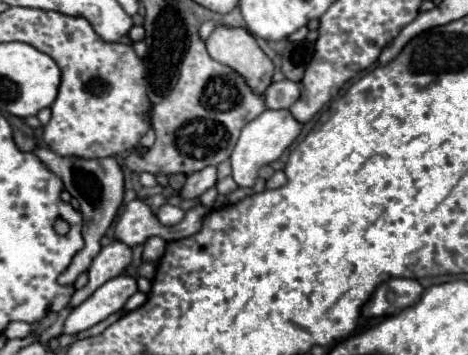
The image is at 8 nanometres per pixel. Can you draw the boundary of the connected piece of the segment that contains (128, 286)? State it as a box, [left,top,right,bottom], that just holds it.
[64,275,138,335]

